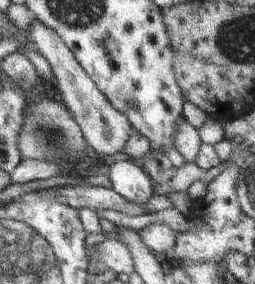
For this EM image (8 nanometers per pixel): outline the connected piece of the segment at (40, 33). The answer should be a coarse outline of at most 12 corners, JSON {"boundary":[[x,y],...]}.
{"boundary":[[36,18],[30,42],[95,156],[122,152],[135,129]]}

